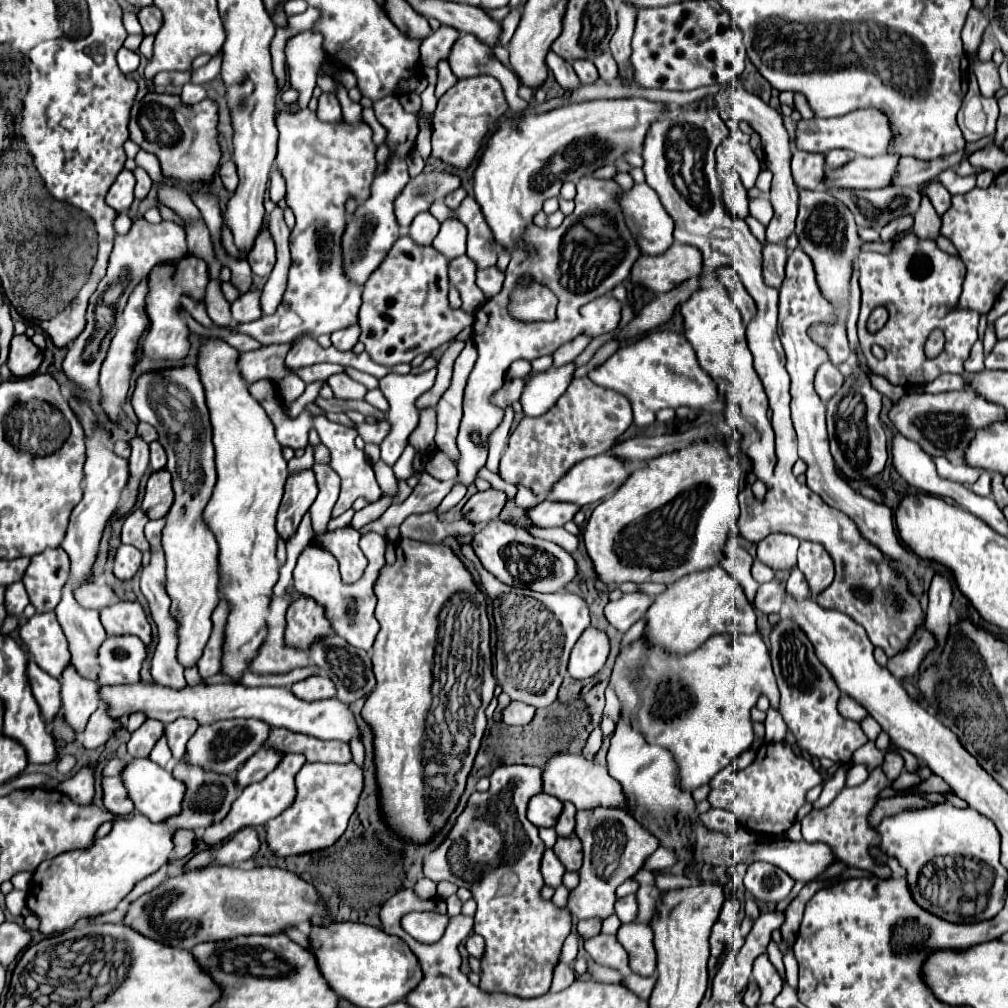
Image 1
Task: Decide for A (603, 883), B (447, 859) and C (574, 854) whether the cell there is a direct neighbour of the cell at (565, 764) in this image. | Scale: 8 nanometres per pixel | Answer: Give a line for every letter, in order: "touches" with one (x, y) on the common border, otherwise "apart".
A: touches (606, 808)
B: touches (542, 779)
C: apart

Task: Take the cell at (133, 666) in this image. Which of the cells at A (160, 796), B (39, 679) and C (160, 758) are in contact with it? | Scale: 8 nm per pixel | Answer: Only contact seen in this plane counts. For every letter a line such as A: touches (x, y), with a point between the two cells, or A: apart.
A: apart
B: apart
C: apart

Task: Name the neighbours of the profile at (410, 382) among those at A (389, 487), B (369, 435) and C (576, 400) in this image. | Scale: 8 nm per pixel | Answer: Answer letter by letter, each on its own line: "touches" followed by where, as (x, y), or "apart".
A: touches (385, 463)
B: touches (387, 432)
C: apart

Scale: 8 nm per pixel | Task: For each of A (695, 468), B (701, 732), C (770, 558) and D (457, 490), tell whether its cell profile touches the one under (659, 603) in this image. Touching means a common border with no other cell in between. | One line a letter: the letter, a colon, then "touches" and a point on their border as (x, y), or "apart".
A: touches (692, 573)
B: touches (700, 645)
C: apart
D: apart

